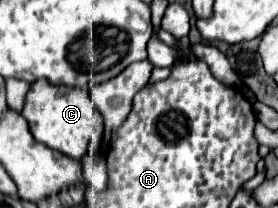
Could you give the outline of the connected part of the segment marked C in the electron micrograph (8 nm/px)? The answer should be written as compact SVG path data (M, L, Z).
M36 80L34 84L30 84L30 90L26 92L22 116L28 120L30 132L38 142L70 158L80 160L84 154L98 152L100 148L102 128L104 128L102 116L92 104L88 90L56 86L56 84L50 84L48 80Z

